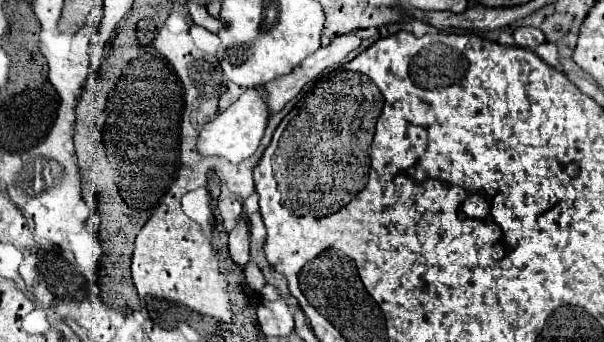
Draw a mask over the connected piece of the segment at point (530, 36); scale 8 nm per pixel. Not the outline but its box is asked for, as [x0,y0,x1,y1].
[513,27,545,49]

